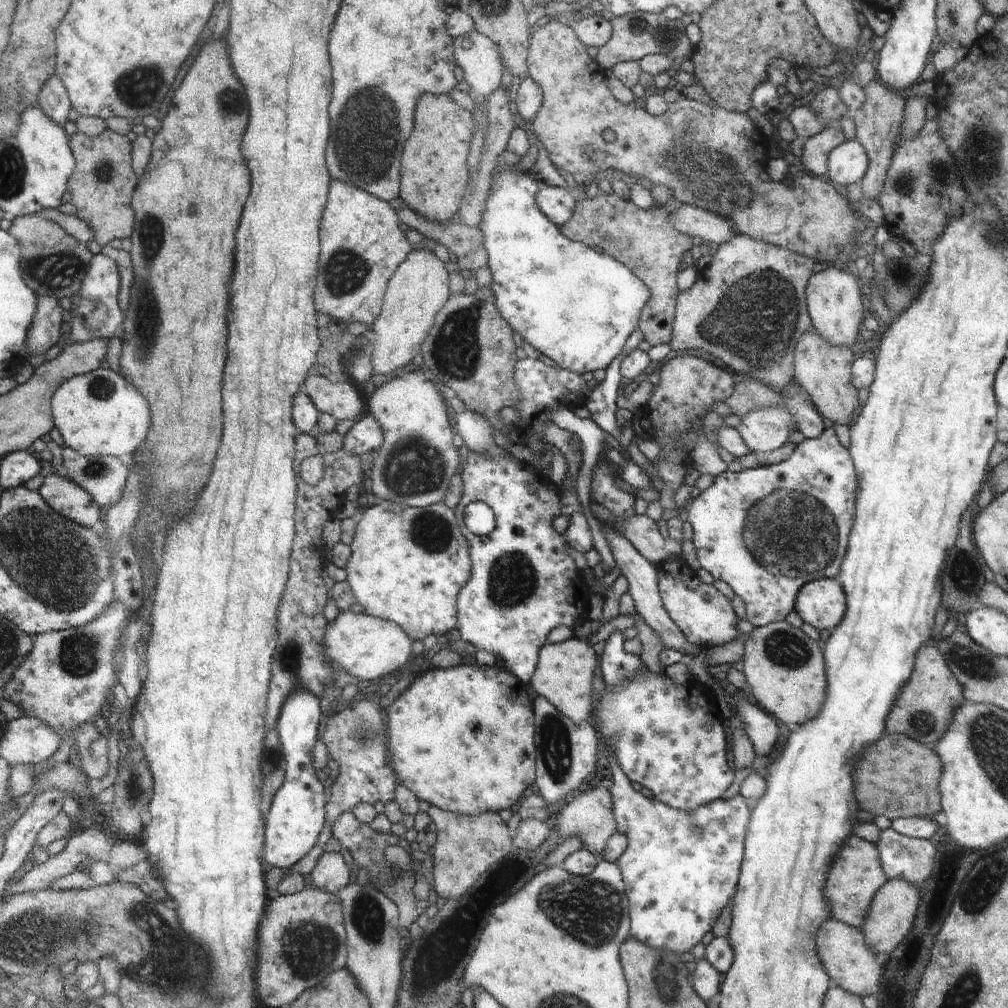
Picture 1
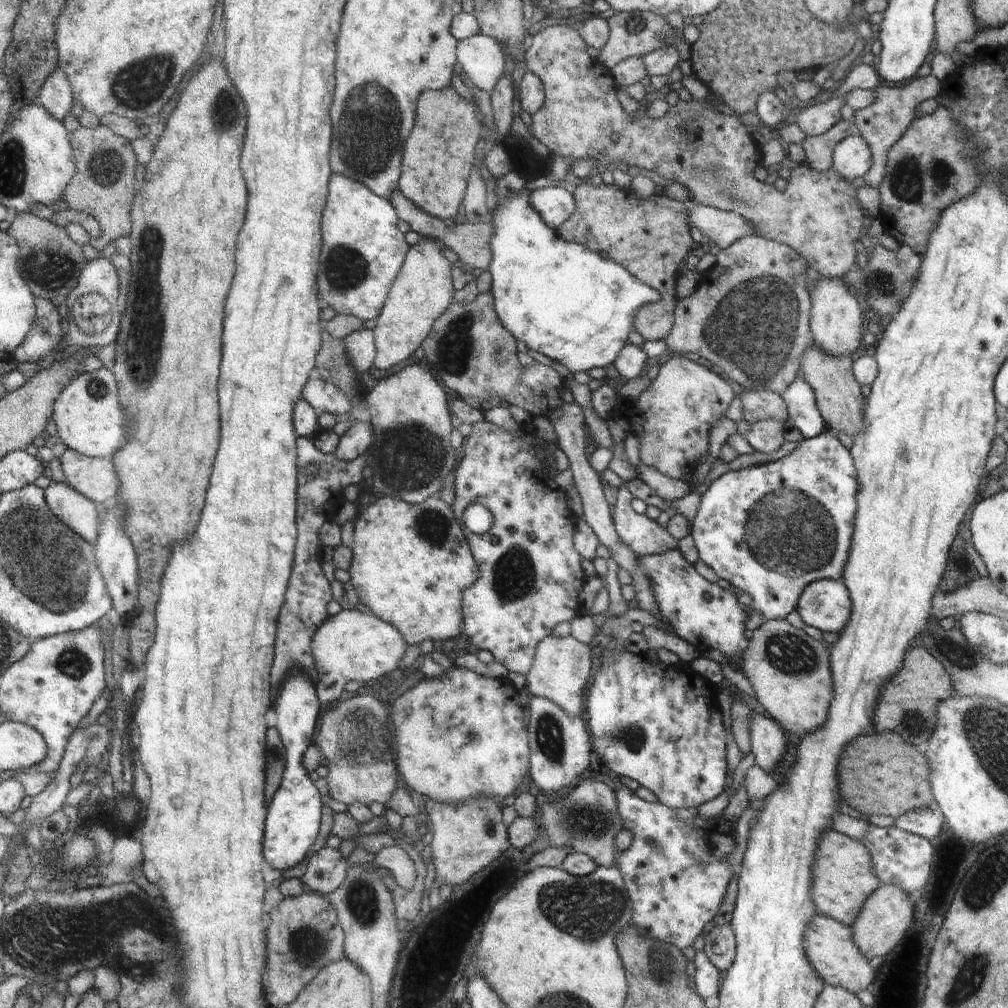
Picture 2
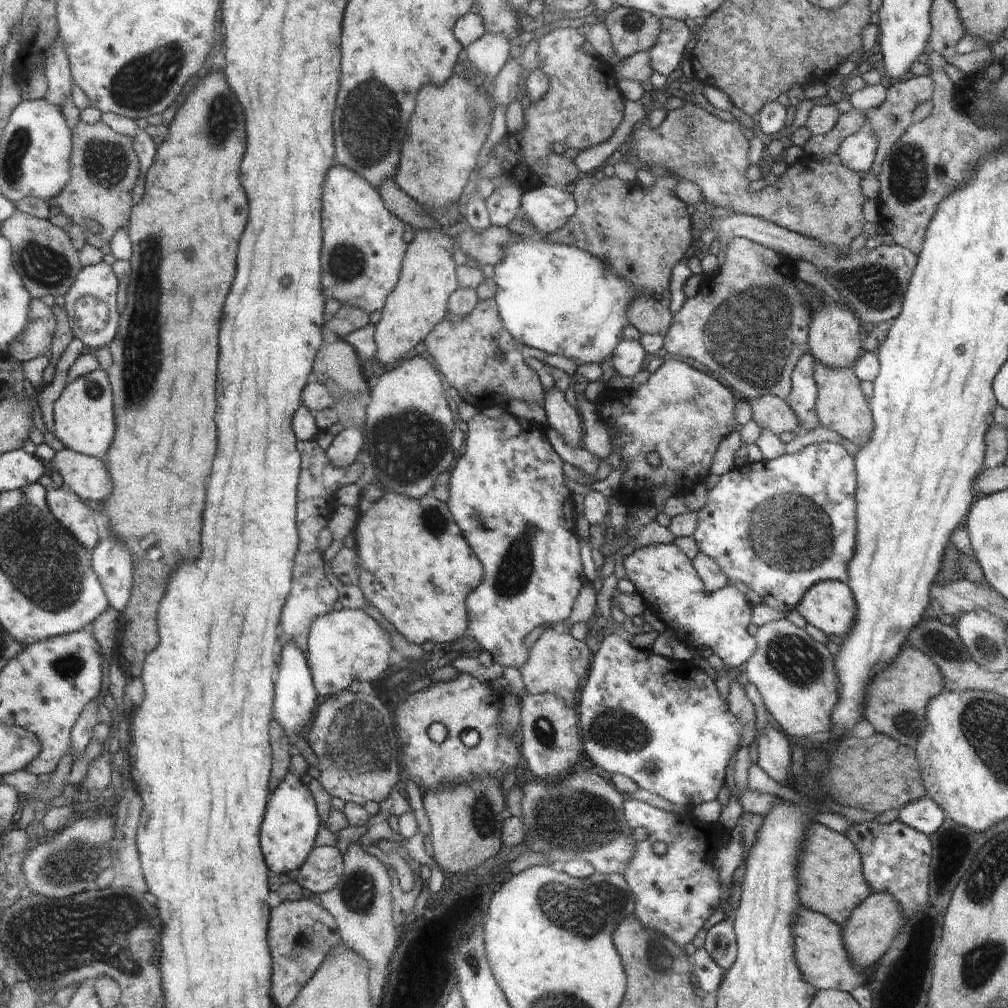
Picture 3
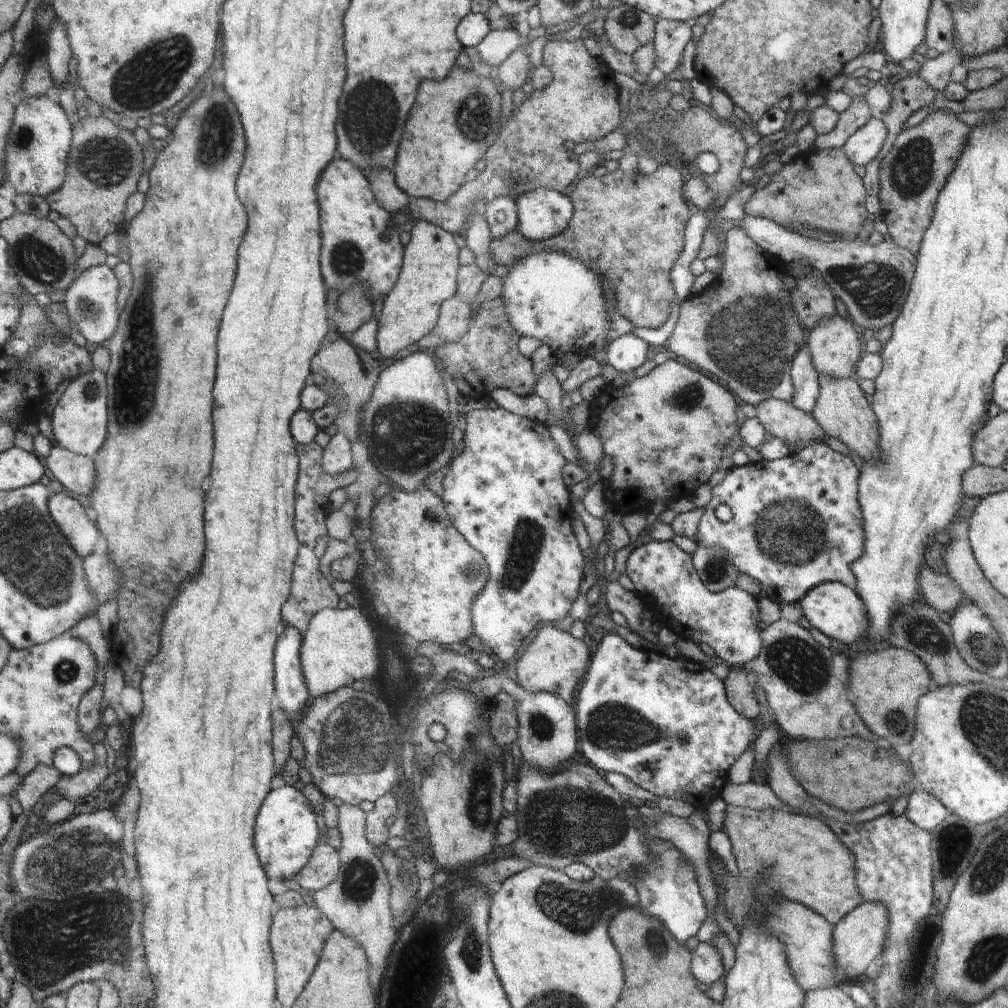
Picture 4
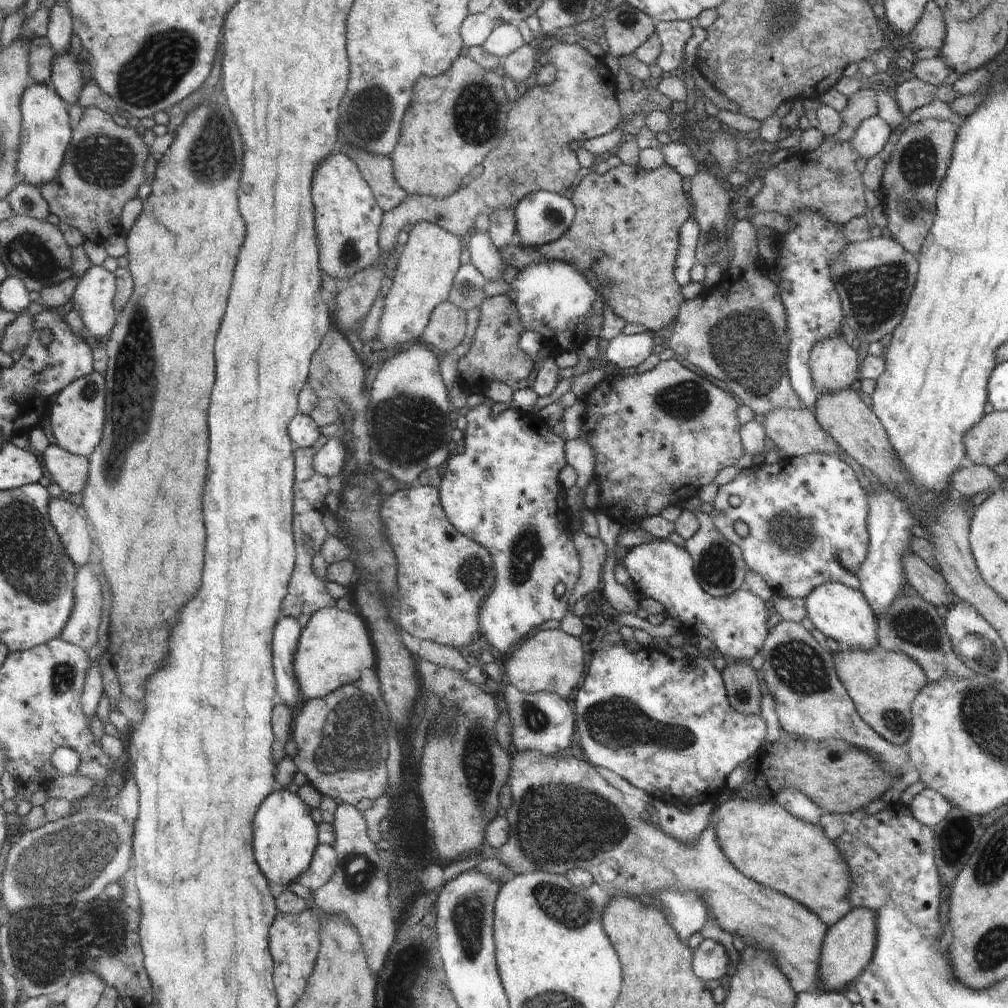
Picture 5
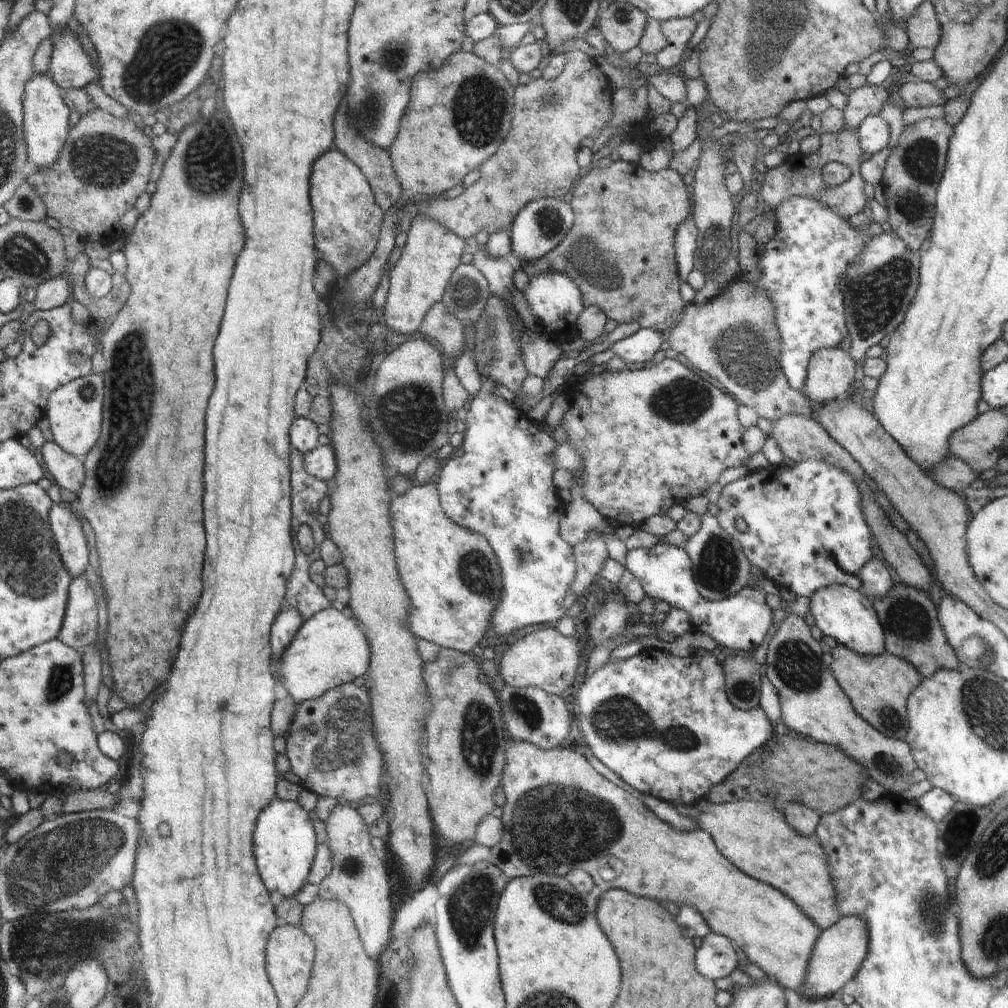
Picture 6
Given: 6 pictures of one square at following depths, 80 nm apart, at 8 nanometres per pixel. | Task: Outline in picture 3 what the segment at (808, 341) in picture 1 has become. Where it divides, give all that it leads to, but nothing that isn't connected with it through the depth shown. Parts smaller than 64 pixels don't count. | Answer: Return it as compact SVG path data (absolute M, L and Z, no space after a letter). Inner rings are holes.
M816 362L815 383L819 387L818 417L820 425L838 432L842 438L850 440L859 447L865 445L874 432L875 421L872 418L871 407L860 389L860 379L853 369L828 368Z

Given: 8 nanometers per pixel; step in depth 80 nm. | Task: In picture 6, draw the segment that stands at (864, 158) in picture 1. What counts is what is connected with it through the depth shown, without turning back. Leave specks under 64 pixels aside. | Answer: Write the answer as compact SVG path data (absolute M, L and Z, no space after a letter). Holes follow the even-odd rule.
M878 115L867 116L856 128L861 146L868 154L874 154L888 146L890 125Z

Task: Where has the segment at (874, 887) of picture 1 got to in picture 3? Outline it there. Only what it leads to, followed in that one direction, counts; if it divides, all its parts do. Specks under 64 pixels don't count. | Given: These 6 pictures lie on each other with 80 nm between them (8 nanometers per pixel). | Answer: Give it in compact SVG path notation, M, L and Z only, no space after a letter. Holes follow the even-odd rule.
M816 821L807 830L800 864L800 878L804 878L804 906L820 910L841 927L847 924L852 912L870 896L870 884L863 877L860 850L846 835L837 833Z

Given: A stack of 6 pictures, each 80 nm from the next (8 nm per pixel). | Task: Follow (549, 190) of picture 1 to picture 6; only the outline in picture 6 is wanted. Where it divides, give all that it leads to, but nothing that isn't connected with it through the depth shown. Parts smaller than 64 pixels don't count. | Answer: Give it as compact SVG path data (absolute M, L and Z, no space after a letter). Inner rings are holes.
M542 197L529 202L517 215L509 230L511 238L511 260L515 264L515 270L521 269L522 265L530 265L546 257L554 250L559 242L567 236L574 224L574 211L567 199L554 197Z

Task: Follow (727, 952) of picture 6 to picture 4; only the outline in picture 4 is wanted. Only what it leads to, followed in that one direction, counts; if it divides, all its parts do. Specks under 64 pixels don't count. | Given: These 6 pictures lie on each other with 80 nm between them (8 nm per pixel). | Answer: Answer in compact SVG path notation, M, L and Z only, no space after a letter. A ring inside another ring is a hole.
M700 943L693 952L696 962L692 962L692 970L696 970L696 978L706 986L722 981L726 976L722 957L712 943Z

